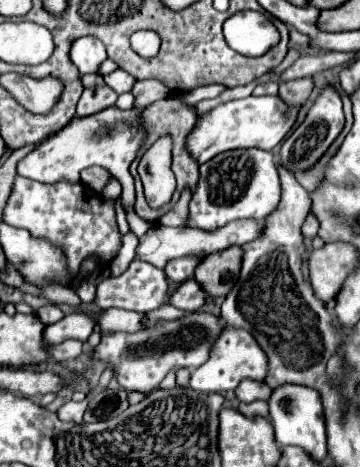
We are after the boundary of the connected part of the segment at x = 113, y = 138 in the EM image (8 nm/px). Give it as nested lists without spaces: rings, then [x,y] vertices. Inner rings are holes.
[[[138,80],[132,88],[132,94],[136,98],[136,110],[122,112],[124,116],[120,120],[118,118],[116,120],[110,120],[110,118],[72,120],[64,130],[56,132],[54,136],[49,136],[39,143],[37,149],[19,162],[19,175],[46,184],[56,184],[60,180],[70,180],[72,184],[80,184],[80,172],[84,168],[88,168],[88,166],[108,168],[122,186],[121,200],[122,206],[125,206],[123,208],[126,212],[129,229],[140,238],[152,227],[152,224],[141,219],[134,210],[134,178],[128,174],[128,166],[144,142],[144,132],[138,126],[138,114],[152,102],[170,98],[172,90],[164,84],[160,84],[158,80]]]

